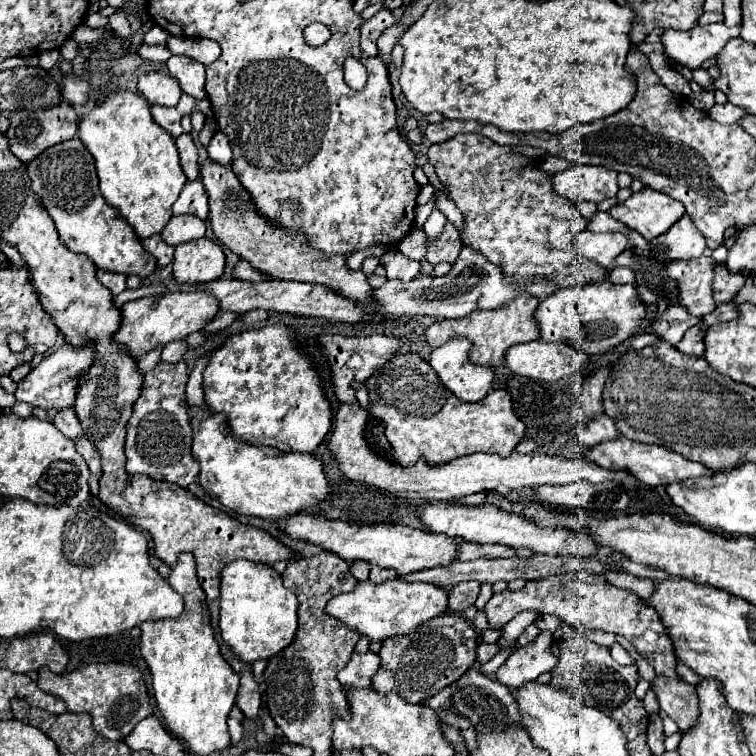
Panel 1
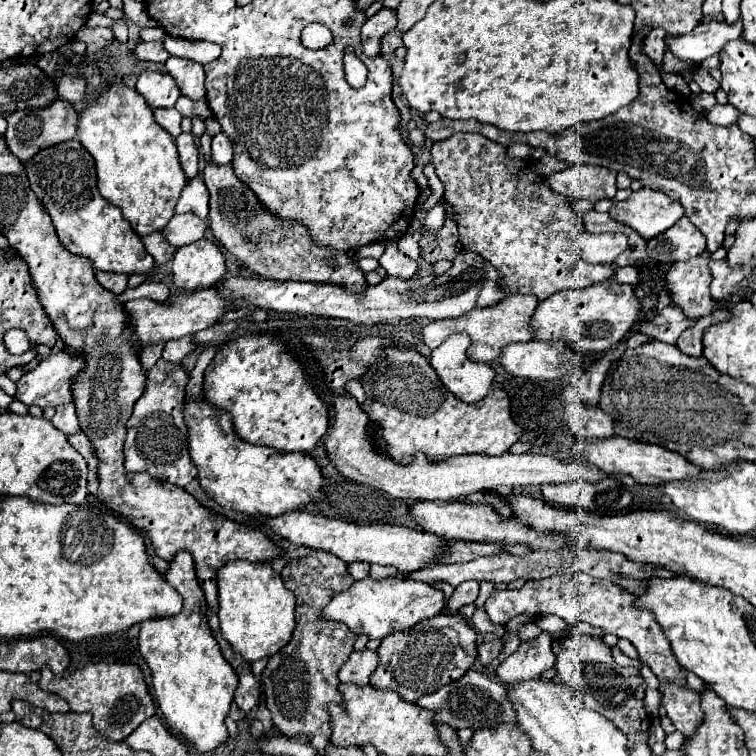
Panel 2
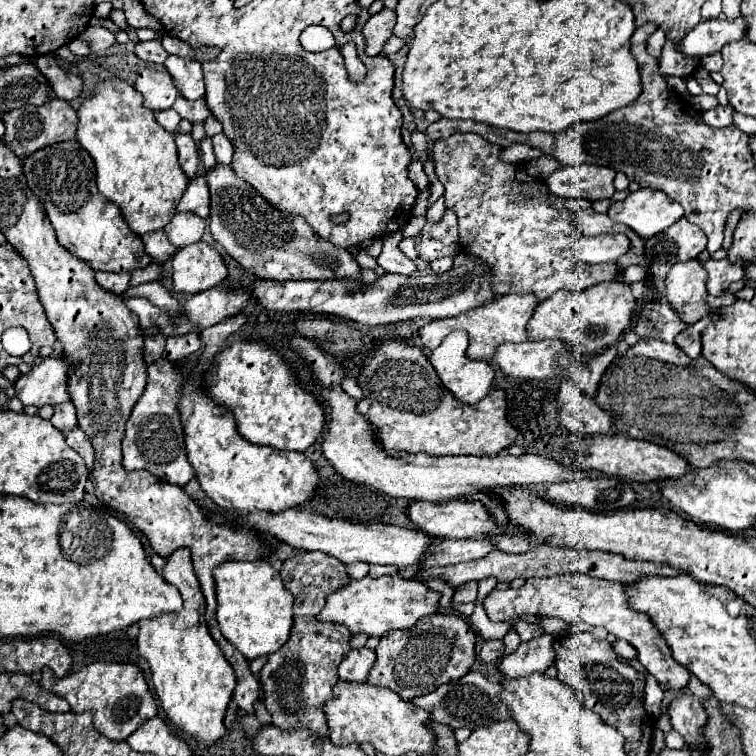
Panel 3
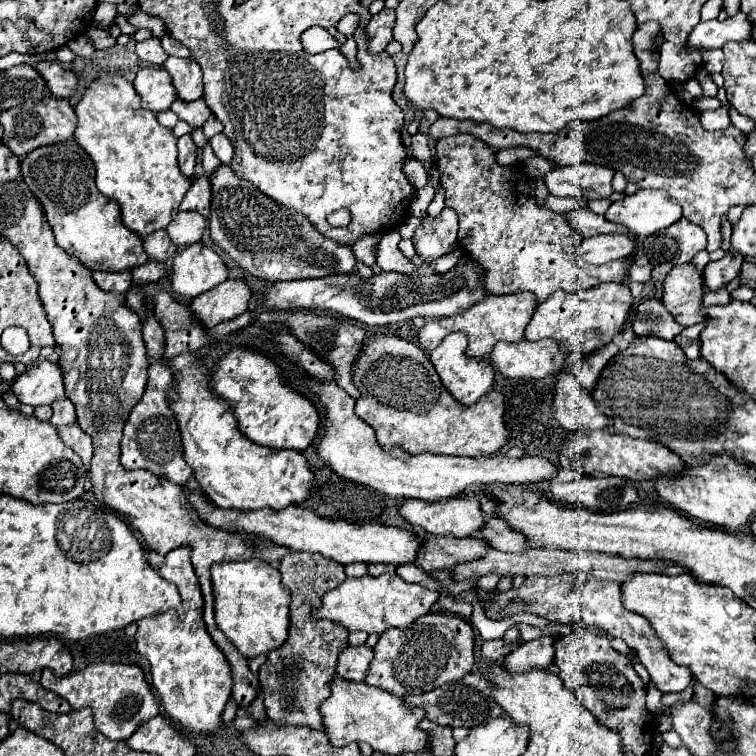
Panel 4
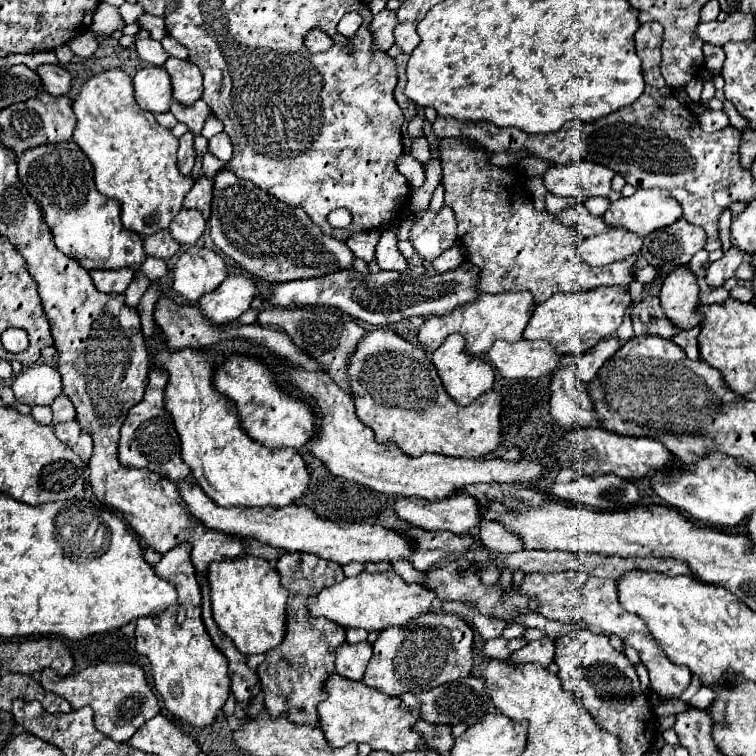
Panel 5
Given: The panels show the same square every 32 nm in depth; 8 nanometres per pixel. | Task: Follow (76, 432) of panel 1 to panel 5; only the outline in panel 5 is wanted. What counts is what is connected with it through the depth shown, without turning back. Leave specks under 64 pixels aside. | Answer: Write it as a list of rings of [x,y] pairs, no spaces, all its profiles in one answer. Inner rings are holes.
[[[60,396],[50,408],[52,408],[52,412],[54,412],[52,424],[54,424],[54,422],[70,422],[70,420],[76,420],[74,406],[72,406],[72,402],[70,402],[66,396]]]

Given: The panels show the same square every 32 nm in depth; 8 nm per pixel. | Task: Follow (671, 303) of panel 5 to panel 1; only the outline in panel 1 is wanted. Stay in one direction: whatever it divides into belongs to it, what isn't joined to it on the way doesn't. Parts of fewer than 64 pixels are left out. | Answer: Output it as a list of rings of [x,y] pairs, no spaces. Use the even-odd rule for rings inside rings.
[[[706,254],[688,260],[672,260],[666,266],[670,278],[680,280],[682,306],[686,306],[692,316],[706,316],[716,308],[712,298],[714,266],[716,260]]]

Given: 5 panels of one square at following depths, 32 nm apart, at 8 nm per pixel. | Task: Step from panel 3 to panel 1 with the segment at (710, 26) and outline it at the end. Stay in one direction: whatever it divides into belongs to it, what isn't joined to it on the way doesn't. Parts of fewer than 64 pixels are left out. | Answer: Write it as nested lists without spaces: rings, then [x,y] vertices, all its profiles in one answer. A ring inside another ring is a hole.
[[[724,24],[694,26],[692,30],[664,30],[660,42],[664,46],[664,56],[688,70],[696,70],[702,62],[720,54],[730,38],[740,36],[740,26],[726,28]]]

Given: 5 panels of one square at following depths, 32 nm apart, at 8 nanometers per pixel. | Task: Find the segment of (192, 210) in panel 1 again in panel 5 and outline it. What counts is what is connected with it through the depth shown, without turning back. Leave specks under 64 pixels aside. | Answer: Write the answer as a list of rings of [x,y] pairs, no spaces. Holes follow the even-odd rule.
[[[198,178],[192,186],[192,190],[186,194],[182,208],[190,210],[196,208],[202,212],[204,218],[210,218],[210,200],[212,200],[212,178]]]

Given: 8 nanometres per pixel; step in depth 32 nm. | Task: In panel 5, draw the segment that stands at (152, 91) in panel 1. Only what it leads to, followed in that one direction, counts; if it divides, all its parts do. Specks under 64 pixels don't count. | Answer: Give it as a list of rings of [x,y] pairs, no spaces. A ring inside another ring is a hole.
[[[148,66],[138,70],[134,76],[134,92],[142,110],[150,110],[154,114],[170,110],[172,84],[164,68]]]

